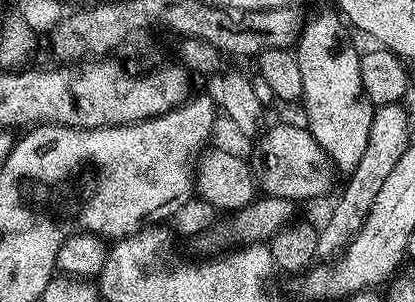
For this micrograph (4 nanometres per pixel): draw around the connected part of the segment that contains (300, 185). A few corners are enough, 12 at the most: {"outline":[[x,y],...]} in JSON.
{"outline":[[275,126],[261,186],[301,200],[336,189],[335,163],[310,130]]}

